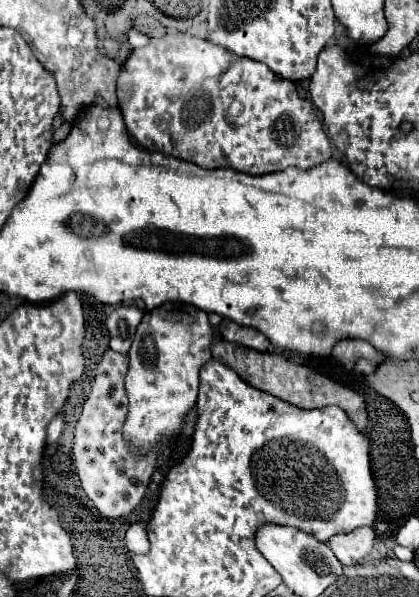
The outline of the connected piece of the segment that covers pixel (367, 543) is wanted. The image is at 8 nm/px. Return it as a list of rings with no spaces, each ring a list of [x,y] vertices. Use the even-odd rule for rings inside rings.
[[[360,528],[348,534],[336,534],[330,538],[328,544],[344,566],[352,566],[370,554],[374,546],[374,538],[376,532],[372,528]]]

